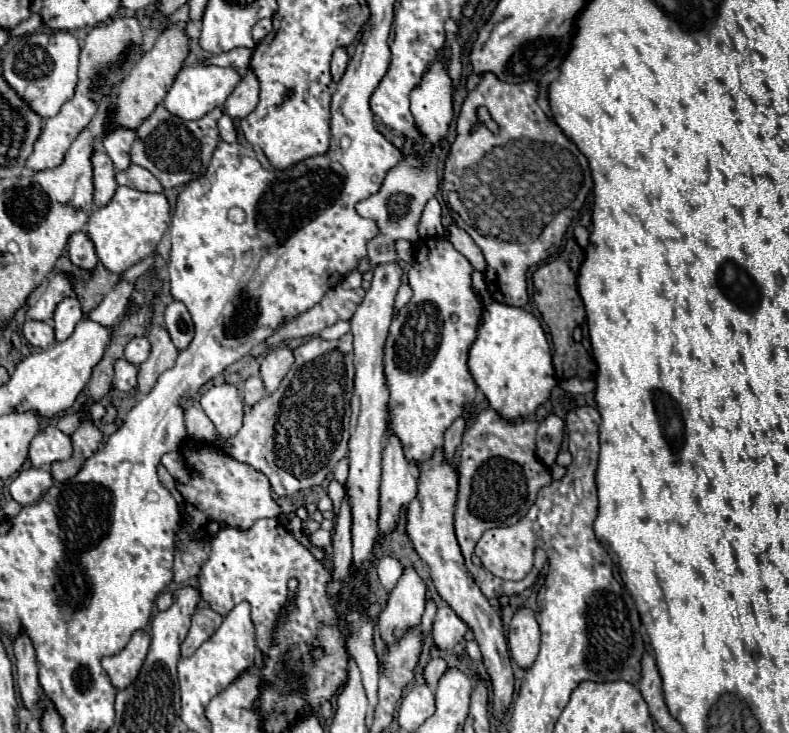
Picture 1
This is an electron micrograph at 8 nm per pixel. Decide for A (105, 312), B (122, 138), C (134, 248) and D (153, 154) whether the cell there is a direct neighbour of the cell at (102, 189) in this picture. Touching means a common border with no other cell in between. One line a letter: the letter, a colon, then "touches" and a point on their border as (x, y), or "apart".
A: apart
B: touches (107, 155)
C: touches (109, 200)
D: apart

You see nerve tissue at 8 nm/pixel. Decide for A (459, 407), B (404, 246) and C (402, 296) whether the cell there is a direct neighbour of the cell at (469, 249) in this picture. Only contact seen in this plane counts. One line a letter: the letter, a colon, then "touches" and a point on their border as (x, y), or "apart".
A: touches (459, 252)
B: apart
C: apart

